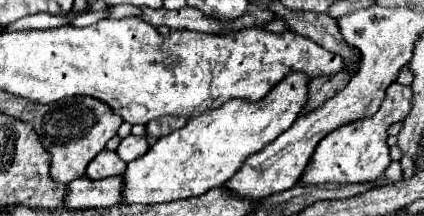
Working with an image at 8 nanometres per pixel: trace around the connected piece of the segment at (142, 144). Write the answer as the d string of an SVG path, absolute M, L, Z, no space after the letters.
M130 134L130 136L122 138L116 154L118 154L124 162L132 162L134 158L144 156L146 150L148 150L148 140L146 140L146 136L132 136L132 134Z

